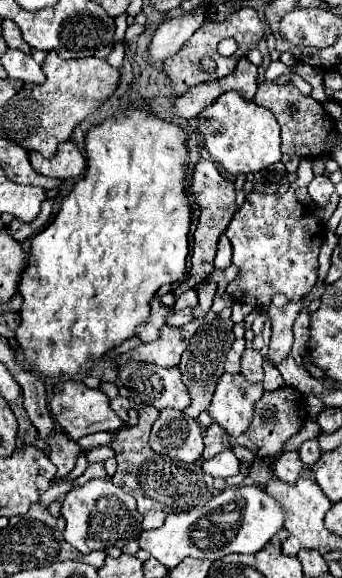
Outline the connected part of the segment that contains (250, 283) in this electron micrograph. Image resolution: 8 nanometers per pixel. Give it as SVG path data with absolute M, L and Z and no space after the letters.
M302 159L296 174L297 179L286 194L250 192L228 224L226 236L234 250L232 262L240 272L238 278L228 284L226 292L242 304L260 308L270 304L272 294L286 294L290 300L298 300L306 296L318 280L318 252L326 228L296 198L296 191L307 187L314 178L312 160Z

